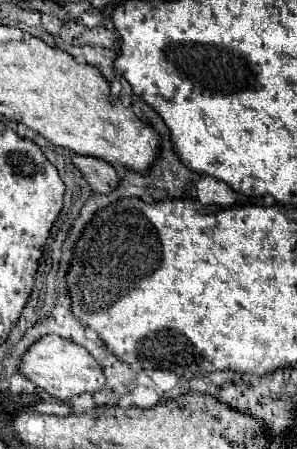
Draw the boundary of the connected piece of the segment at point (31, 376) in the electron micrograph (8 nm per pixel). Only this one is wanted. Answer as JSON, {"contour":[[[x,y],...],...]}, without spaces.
{"contour":[[[48,334],[42,336],[38,342],[34,342],[22,356],[20,364],[18,364],[18,372],[30,380],[34,386],[46,390],[50,396],[58,398],[58,400],[68,400],[72,396],[84,394],[84,392],[96,392],[102,388],[104,384],[104,376],[102,370],[98,366],[98,362],[78,344],[64,340],[60,336]]]}

